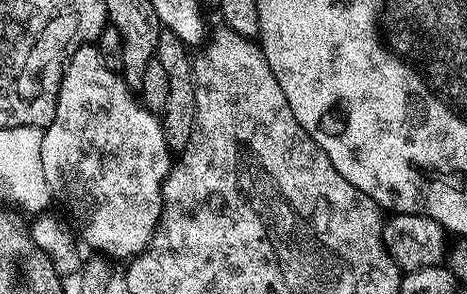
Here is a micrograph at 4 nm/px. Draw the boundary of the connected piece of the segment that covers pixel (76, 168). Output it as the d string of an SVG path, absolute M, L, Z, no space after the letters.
M94 44L81 46L67 60L53 123L43 130L41 171L45 171L52 198L71 212L74 228L87 249L95 249L91 251L107 259L130 259L138 257L155 234L163 210L163 181L171 170L173 153L165 143L160 118L140 104L122 76L103 61L104 56Z

